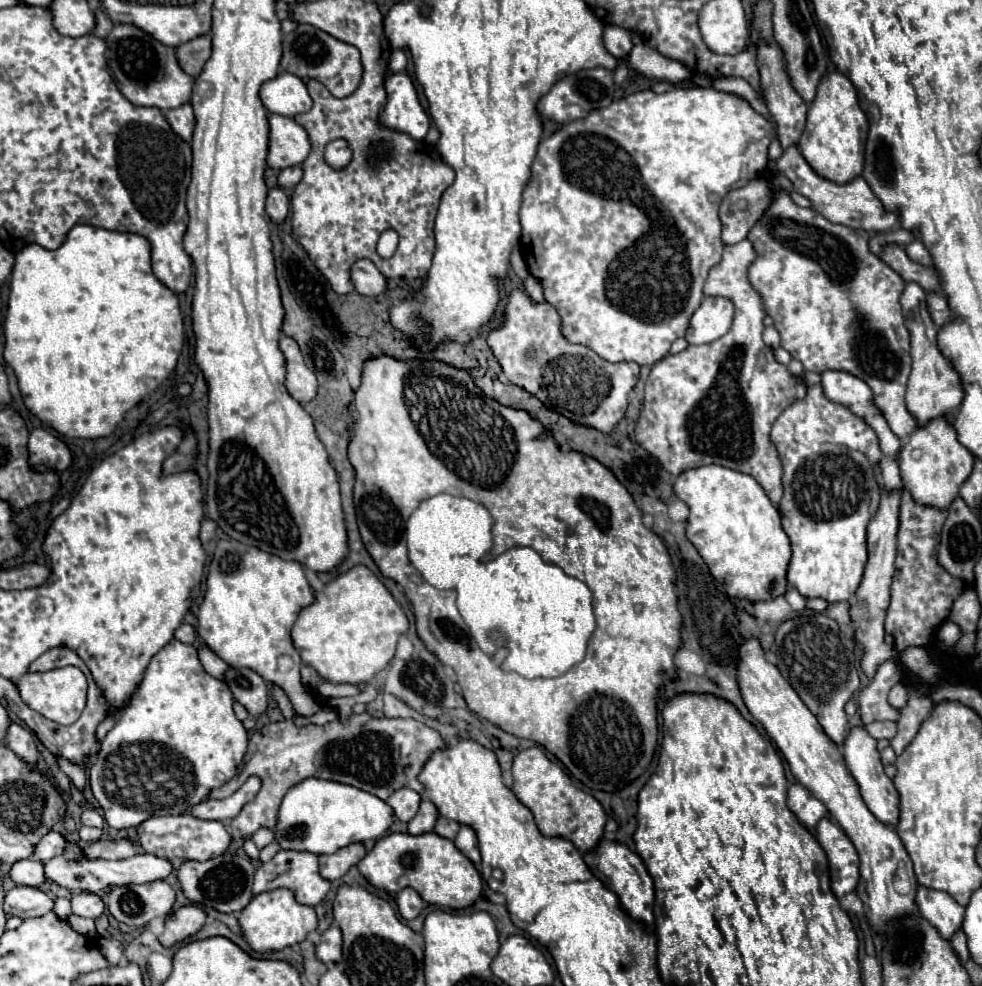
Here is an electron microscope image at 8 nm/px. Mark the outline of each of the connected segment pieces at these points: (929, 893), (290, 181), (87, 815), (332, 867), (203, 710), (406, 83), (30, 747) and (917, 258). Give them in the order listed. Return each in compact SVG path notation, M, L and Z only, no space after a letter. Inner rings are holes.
M920 886L916 894L916 906L922 918L926 918L946 940L950 940L954 932L962 928L964 908L958 902L954 902L954 898L946 892L928 890Z
M300 166L284 168L284 170L278 174L278 184L280 184L280 188L294 188L300 180L302 180L302 168L300 168Z
M88 808L88 810L82 812L82 824L84 824L84 826L96 826L96 828L102 828L104 818L102 818L94 808Z
M350 844L344 846L342 850L336 850L334 854L322 854L318 856L320 862L320 876L334 882L340 880L354 864L358 864L358 860L366 854L362 844Z
M172 640L168 642L148 664L146 672L144 672L144 678L142 682L138 684L136 692L132 694L130 702L126 704L126 708L122 710L122 716L120 720L116 722L116 726L106 734L106 738L102 740L102 748L96 756L96 762L92 764L90 768L90 788L98 800L98 804L102 806L104 810L104 818L106 822L116 828L116 830L124 830L124 828L136 828L138 824L142 824L146 818L152 818L152 816L178 816L178 814L184 814L188 812L192 806L196 806L200 800L204 800L208 796L208 792L212 788L220 788L222 784L226 784L230 778L234 778L238 774L238 768L240 764L244 762L244 754L246 754L246 744L248 744L248 734L242 726L242 722L234 716L234 710L232 710L232 704L234 704L234 698L230 694L230 688L206 674L206 670L202 670L202 664L200 664L200 658L198 658L198 650L192 646L192 644L184 644L184 642L178 642L178 640Z
M394 74L386 78L388 102L380 114L382 126L410 134L414 140L424 140L430 128L430 118L420 106L416 88L408 74Z
M12 722L8 728L8 746L14 750L18 758L22 758L22 762L26 762L32 768L38 766L38 750L30 730Z
M912 240L912 242L906 246L906 254L908 254L910 260L914 260L914 262L918 262L918 264L922 264L922 266L930 266L930 264L932 264L932 262L930 262L930 252L922 246L920 240Z

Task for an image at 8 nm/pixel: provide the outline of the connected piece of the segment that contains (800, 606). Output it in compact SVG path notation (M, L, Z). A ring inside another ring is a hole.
M788 588L786 590L786 594L784 594L784 598L786 598L786 602L792 606L792 610L796 610L796 612L802 612L802 610L806 610L806 598L798 592L798 590L794 590L794 588Z

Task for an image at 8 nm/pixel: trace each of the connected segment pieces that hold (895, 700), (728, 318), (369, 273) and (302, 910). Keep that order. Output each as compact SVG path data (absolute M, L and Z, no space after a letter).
M898 682L892 690L890 690L890 696L888 696L888 702L894 706L894 708L902 708L902 706L906 706L906 702L908 702L908 690L906 690L906 686L902 684L902 682Z
M706 296L700 308L692 314L686 340L690 344L708 344L724 336L732 326L734 306L728 298Z
M366 258L354 262L350 268L350 280L354 282L356 292L362 296L378 296L386 292L386 278L380 274L380 270Z
M286 888L262 892L250 900L250 904L238 916L240 930L254 952L276 952L306 940L306 934L316 930L318 918L312 906L302 906L294 900L294 894Z

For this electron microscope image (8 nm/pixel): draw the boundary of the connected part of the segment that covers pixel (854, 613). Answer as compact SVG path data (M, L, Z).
M880 484L880 504L878 512L868 524L868 564L864 570L862 584L856 590L856 602L850 608L852 622L856 626L856 640L864 646L864 658L862 658L862 670L868 678L876 674L876 668L886 660L896 656L896 648L884 642L884 616L890 600L890 582L894 574L894 558L896 558L896 534L898 534L898 510L900 510L900 498L904 490L886 490Z

